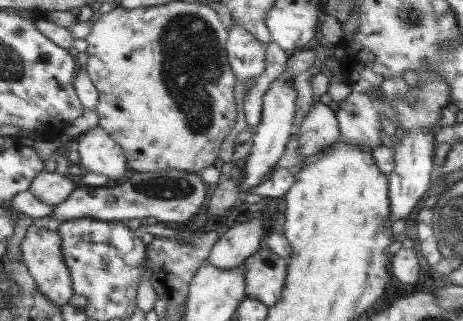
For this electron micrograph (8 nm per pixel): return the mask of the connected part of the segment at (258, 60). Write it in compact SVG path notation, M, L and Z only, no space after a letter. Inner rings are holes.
M231 26L227 31L225 56L236 81L244 83L244 89L252 88L249 77L257 78L264 71L265 48L266 45L246 33L242 27Z

